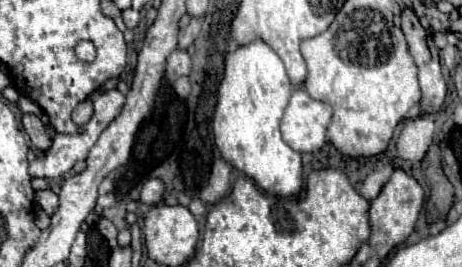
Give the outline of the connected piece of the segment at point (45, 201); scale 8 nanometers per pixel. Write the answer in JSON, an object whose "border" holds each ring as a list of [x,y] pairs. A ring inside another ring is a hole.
{"border":[[[48,190],[48,192],[38,192],[38,200],[40,200],[42,210],[44,210],[48,216],[52,216],[52,214],[58,210],[58,196],[56,196],[52,190]]]}

